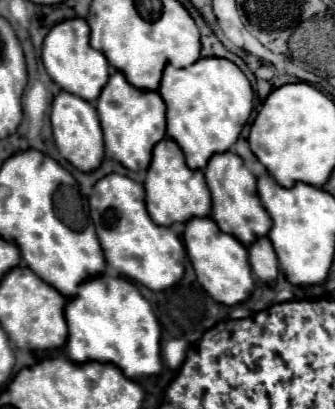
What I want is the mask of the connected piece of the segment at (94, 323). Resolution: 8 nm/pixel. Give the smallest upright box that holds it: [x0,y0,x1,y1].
[66,275,160,381]

